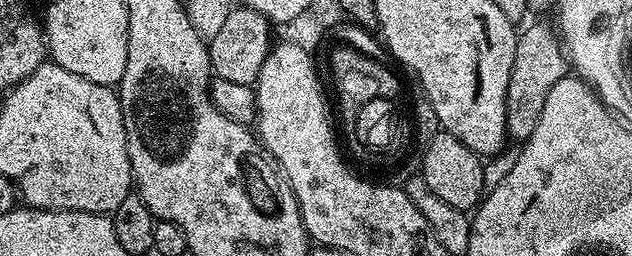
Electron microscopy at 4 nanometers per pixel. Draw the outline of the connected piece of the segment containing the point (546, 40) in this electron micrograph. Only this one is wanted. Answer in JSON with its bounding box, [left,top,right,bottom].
[506,25,570,143]

